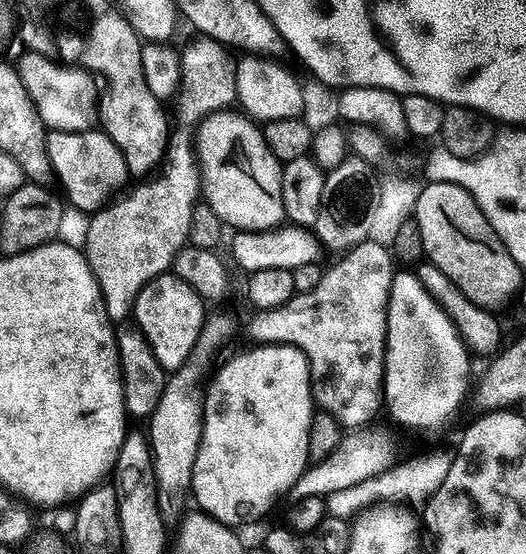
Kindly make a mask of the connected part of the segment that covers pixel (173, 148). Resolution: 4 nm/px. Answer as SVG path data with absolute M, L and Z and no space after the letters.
M196 37L196 40L194 40L193 43L185 49L185 51L181 50L179 52L180 86L177 88L174 96L174 103L176 103L176 119L174 115L174 123L175 126L177 123L177 125L180 126L180 128L178 128L177 131L175 128L175 130L171 132L168 141L166 158L163 160L163 162L160 163L158 170L155 172L155 174L153 174L151 177L145 178L143 181L137 182L140 183L137 185L137 187L129 186L127 190L125 190L123 193L117 194L115 198L105 203L99 211L95 212L95 214L93 214L91 218L89 218L92 220L90 220L88 223L88 232L86 232L84 235L84 243L82 242L82 250L84 256L86 256L88 259L88 264L90 265L90 269L94 273L94 277L98 281L98 285L100 286L100 292L102 293L102 297L104 298L104 304L106 305L106 313L112 319L113 324L123 324L125 320L127 320L124 318L129 318L129 316L132 315L132 310L134 309L134 305L136 304L136 298L138 297L138 293L141 291L141 289L143 289L145 285L147 285L147 283L149 283L151 279L153 279L154 277L158 277L159 275L171 272L176 262L176 255L179 254L180 250L182 250L183 247L185 247L188 243L188 234L190 233L192 218L194 217L196 208L202 199L202 170L198 162L197 152L194 150L193 132L188 132L187 129L184 127L192 127L194 125L196 127L197 124L207 119L208 116L214 116L217 112L227 112L229 108L232 107L231 103L235 104L237 102L236 69L233 60L231 58L228 60L228 52L230 52L229 48L225 46L225 44L220 43L219 41L217 41L217 39L209 39L207 37Z

